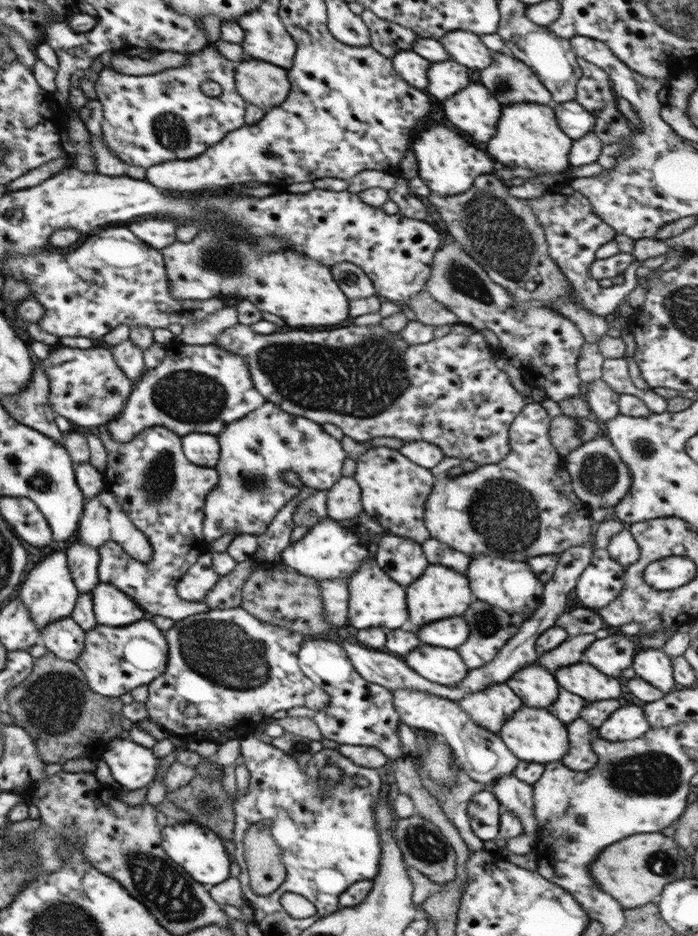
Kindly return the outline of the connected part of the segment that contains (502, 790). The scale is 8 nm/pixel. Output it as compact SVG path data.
M512 772L496 778L489 790L504 811L509 811L522 824L527 836L538 834L538 826L533 816L532 785L514 777Z

